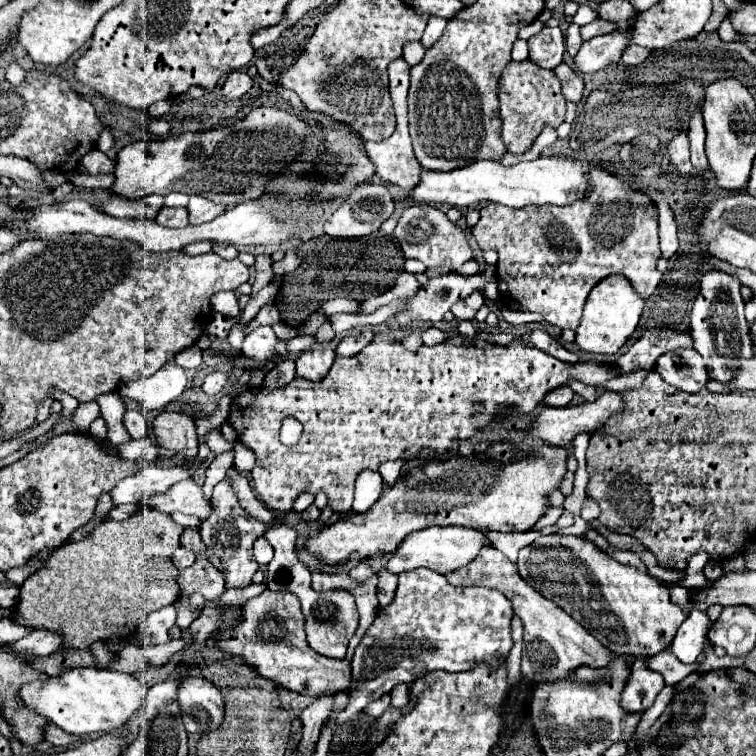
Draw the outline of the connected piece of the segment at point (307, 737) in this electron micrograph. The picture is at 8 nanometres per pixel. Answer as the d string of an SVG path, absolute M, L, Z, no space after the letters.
M319 696L315 698L313 704L309 704L303 712L301 712L301 722L303 722L303 746L305 748L313 748L313 742L317 740L321 722L329 716L331 708L333 708L333 696Z

